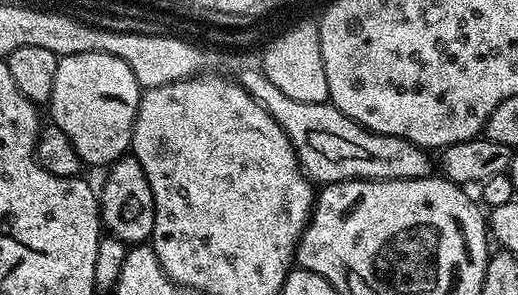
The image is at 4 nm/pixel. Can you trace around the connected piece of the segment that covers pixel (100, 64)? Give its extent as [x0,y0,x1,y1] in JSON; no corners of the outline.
[46,53,142,166]

